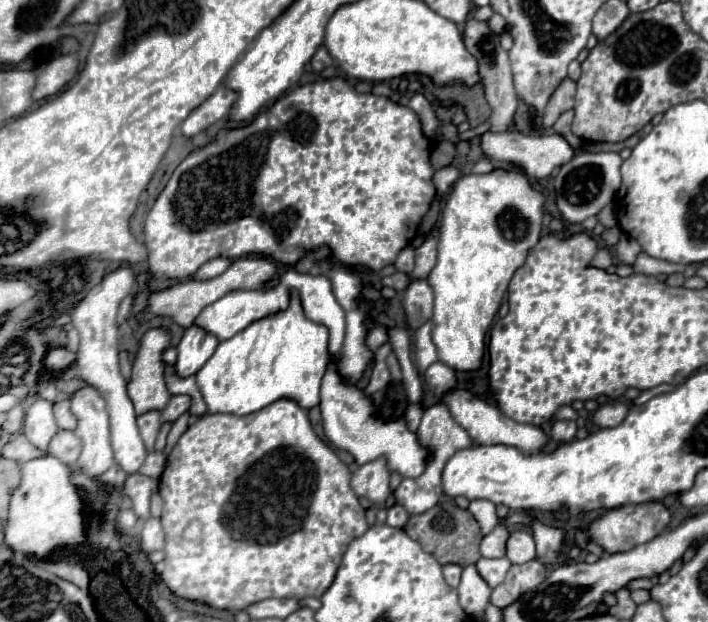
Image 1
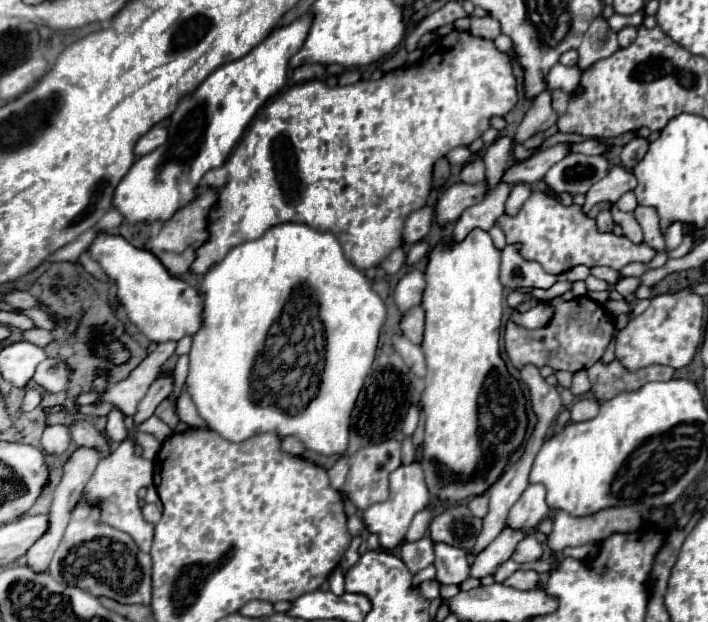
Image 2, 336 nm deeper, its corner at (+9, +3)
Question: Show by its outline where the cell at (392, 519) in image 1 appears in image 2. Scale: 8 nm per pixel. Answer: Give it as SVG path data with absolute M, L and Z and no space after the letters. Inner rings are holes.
M428 537L418 541L404 541L400 545L400 557L412 573L418 573L434 561L434 543Z

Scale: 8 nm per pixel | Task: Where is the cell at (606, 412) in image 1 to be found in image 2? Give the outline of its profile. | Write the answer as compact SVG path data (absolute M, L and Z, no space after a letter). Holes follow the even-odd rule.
M582 397L580 401L574 403L574 407L570 409L572 413L572 421L588 421L590 417L596 417L598 415L598 401L594 399L588 399L588 397Z

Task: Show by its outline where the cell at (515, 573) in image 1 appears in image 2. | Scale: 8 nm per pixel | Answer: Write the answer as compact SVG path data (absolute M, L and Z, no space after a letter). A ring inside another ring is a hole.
M520 569L516 573L512 573L504 583L508 587L514 587L514 589L520 589L520 591L526 591L526 589L534 589L538 585L540 577L536 571L532 569Z

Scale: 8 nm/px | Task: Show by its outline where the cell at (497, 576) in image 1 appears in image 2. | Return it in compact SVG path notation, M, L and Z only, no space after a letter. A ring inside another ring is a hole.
M504 529L482 553L478 553L476 561L472 563L472 577L482 579L486 575L494 575L496 569L510 559L510 555L516 549L516 543L524 537L522 531L512 531L512 529Z

